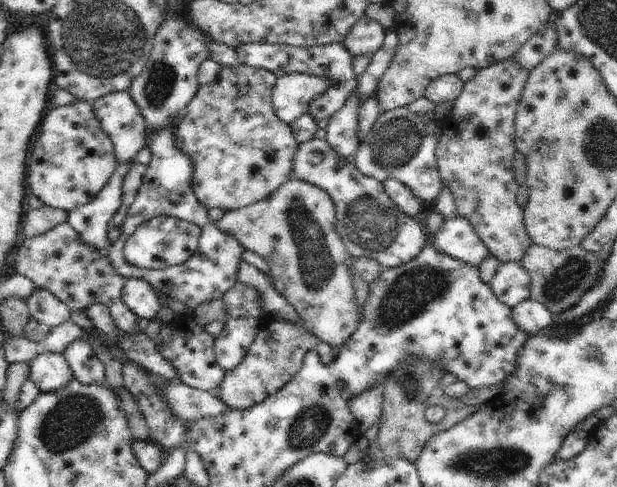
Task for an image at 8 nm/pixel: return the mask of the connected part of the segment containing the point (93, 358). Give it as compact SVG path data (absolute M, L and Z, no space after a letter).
M81 337L72 342L64 350L63 356L73 371L73 376L81 384L106 383L108 385L104 366L92 349L88 337Z

